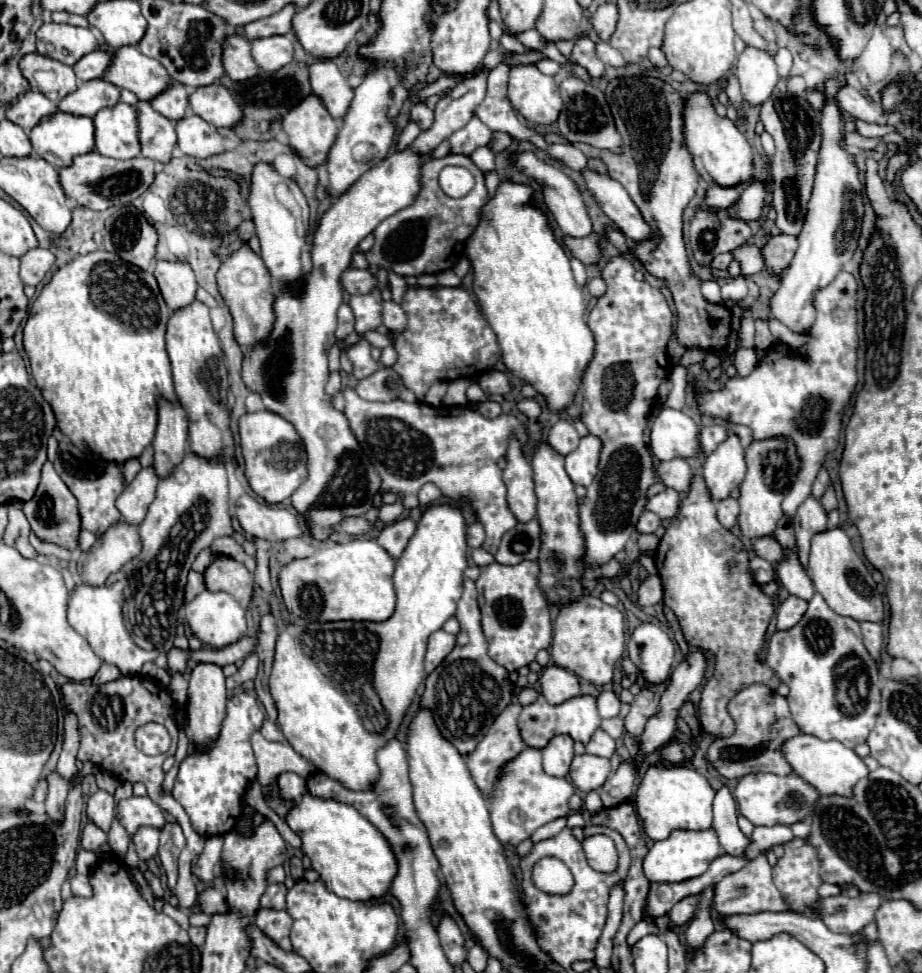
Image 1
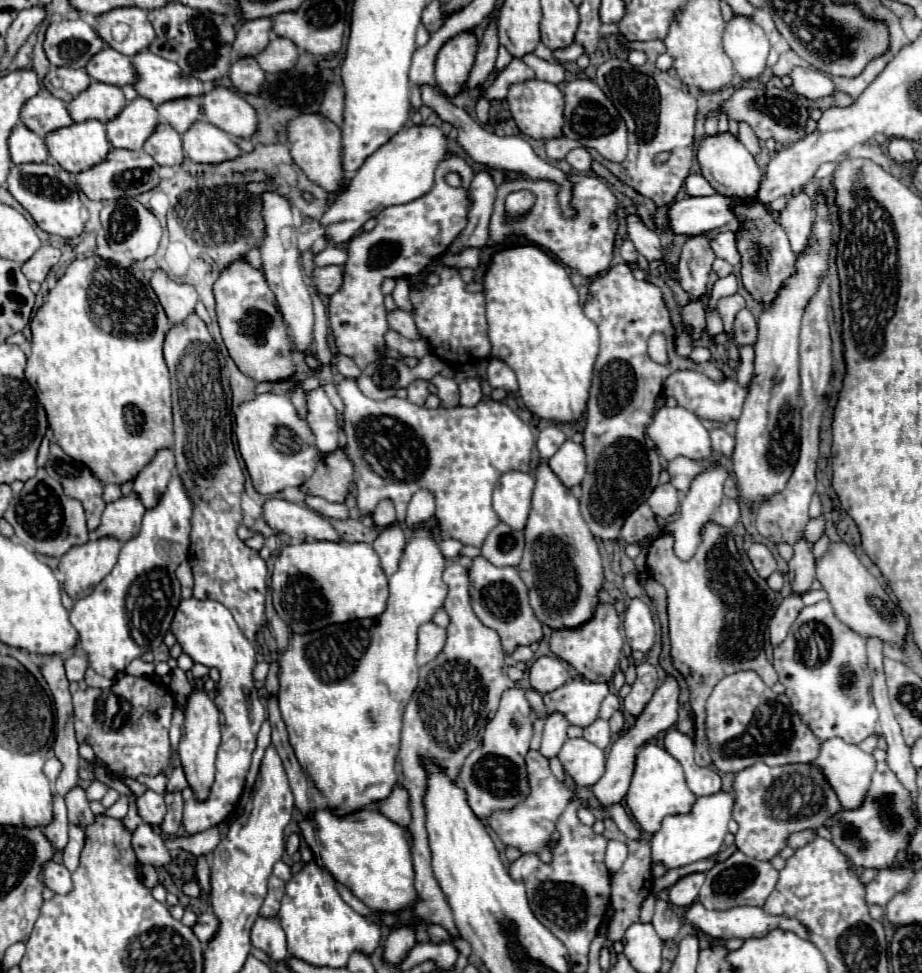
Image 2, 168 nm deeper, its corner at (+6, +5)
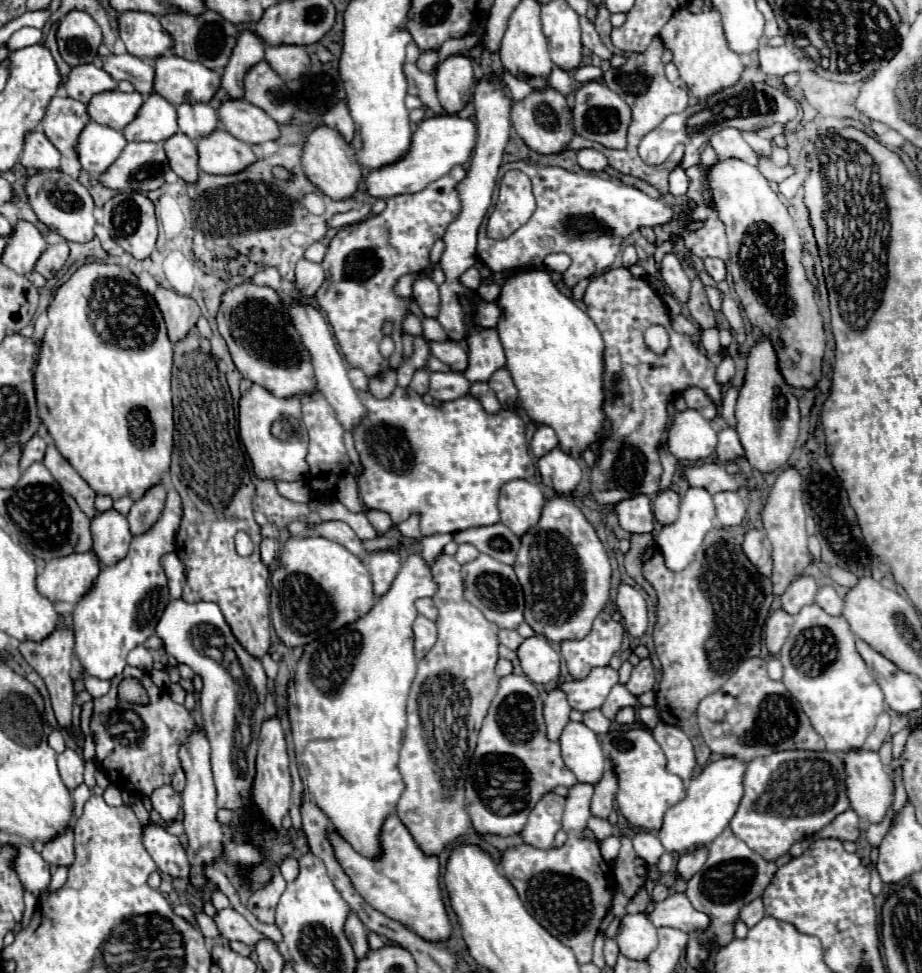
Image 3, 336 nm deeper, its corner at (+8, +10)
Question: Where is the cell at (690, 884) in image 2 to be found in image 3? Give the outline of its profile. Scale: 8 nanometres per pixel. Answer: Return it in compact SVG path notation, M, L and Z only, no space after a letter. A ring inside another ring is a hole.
M698 847L692 855L682 855L678 865L676 865L676 871L678 871L680 879L688 881L688 877L696 875L702 869L706 857L708 857L708 849L706 847Z

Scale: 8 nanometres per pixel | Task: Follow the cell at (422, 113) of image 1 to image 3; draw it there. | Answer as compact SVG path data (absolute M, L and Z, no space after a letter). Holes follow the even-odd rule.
M438 115L418 123L412 133L412 143L408 153L400 157L400 161L392 165L382 165L380 169L372 169L364 183L366 191L374 199L390 199L404 193L418 193L426 189L432 181L446 175L454 165L462 165L470 159L472 149L476 145L476 125L470 119L460 119L456 115Z

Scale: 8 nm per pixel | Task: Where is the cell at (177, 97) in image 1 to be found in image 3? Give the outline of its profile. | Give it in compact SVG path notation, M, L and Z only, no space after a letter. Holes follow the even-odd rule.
M196 103L196 105L178 105L178 129L186 133L192 141L212 133L218 127L216 111L210 103Z

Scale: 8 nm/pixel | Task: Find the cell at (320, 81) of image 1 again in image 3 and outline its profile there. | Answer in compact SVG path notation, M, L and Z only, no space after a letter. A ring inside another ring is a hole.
M338 101L332 109L328 109L328 113L324 113L324 123L328 127L340 131L348 143L352 141L352 137L354 137L354 121L352 121L344 101Z

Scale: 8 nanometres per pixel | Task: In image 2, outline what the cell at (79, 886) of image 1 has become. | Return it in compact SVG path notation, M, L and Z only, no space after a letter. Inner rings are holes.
M54 860L44 864L44 868L42 868L42 882L44 882L46 888L50 888L56 894L68 894L72 890L70 872L62 864L58 864Z

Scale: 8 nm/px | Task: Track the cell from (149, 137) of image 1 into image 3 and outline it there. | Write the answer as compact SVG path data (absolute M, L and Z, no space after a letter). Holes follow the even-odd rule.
M174 133L172 137L168 137L168 141L162 143L164 151L168 153L168 163L172 167L172 171L182 177L184 181L196 181L198 177L198 153L196 153L196 145L184 135L184 133Z

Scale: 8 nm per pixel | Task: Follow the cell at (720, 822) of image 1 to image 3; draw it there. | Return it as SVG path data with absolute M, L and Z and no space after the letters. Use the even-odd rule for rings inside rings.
M664 721L652 729L652 735L668 757L668 771L678 775L682 781L690 781L696 771L696 757L690 737L680 727Z

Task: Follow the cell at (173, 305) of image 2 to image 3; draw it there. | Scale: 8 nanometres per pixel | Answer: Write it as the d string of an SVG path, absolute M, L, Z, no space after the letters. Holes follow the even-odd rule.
M164 287L156 289L154 299L164 315L170 341L176 343L182 337L186 337L190 327L194 327L200 317L200 307L196 305L196 301L192 297L180 295L180 293L176 293L172 289L164 289Z

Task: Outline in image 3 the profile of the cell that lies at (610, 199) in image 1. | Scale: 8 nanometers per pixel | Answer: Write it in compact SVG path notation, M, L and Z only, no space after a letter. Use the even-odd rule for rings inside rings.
M664 255L662 263L660 263L660 273L664 283L668 285L670 293L684 303L688 299L688 289L690 289L690 277L684 271L684 265L680 263L680 259L676 255Z

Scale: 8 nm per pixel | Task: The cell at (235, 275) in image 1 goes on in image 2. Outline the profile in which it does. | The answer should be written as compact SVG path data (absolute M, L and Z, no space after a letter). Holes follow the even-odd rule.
M236 260L232 262L216 280L214 284L214 296L216 296L216 314L218 314L218 324L222 332L222 340L230 352L230 358L236 362L238 370L246 374L248 378L256 382L284 382L290 380L296 372L296 362L294 362L294 346L292 338L288 334L288 326L278 310L276 296L270 290L264 274L260 270L254 270L246 260Z

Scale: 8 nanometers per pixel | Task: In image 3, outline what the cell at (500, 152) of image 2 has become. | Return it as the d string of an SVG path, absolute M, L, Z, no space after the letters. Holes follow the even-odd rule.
M406 63L404 65L404 73L406 73L406 79L408 79L408 93L420 97L420 101L432 109L436 115L442 115L446 113L436 97L436 81L434 81L434 75L430 73L422 73L414 63Z

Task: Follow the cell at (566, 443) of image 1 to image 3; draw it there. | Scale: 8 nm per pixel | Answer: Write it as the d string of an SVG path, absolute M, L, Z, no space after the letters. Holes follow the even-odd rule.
M540 425L540 427L536 429L536 433L534 433L534 437L532 437L530 447L532 447L532 453L534 453L536 457L542 457L544 453L552 451L554 447L558 447L556 431L554 431L552 427L548 427L548 425Z

